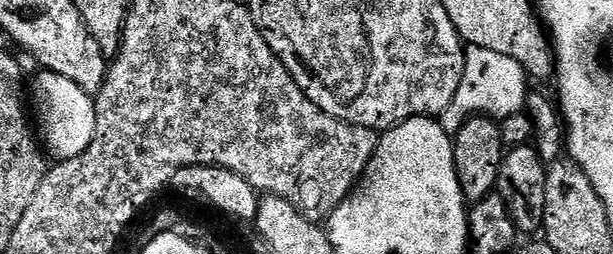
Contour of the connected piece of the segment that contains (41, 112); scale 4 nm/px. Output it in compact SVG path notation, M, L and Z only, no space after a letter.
M42 70L33 82L34 110L38 113L37 129L49 157L54 160L65 160L80 156L86 151L88 144L92 144L96 132L94 98L88 92L84 92L84 88L72 84L72 80L51 70Z

